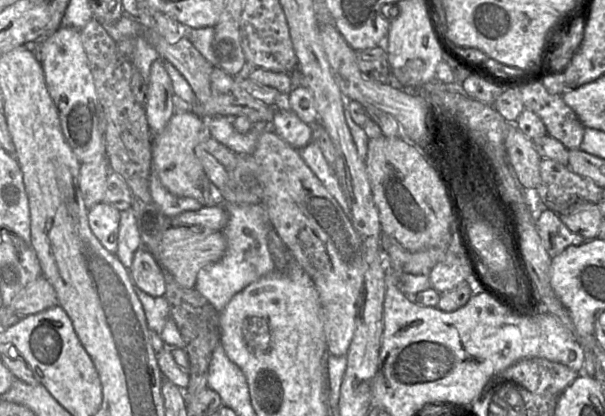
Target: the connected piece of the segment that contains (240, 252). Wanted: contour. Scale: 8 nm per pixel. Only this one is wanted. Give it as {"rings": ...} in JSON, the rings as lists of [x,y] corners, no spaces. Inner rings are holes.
{"rings":[[[222,203],[220,205],[228,213],[227,248],[220,260],[203,267],[198,272],[194,286],[218,312],[222,312],[230,300],[249,284],[276,271],[268,244],[268,233],[272,223],[267,206],[264,203],[255,205]]]}

